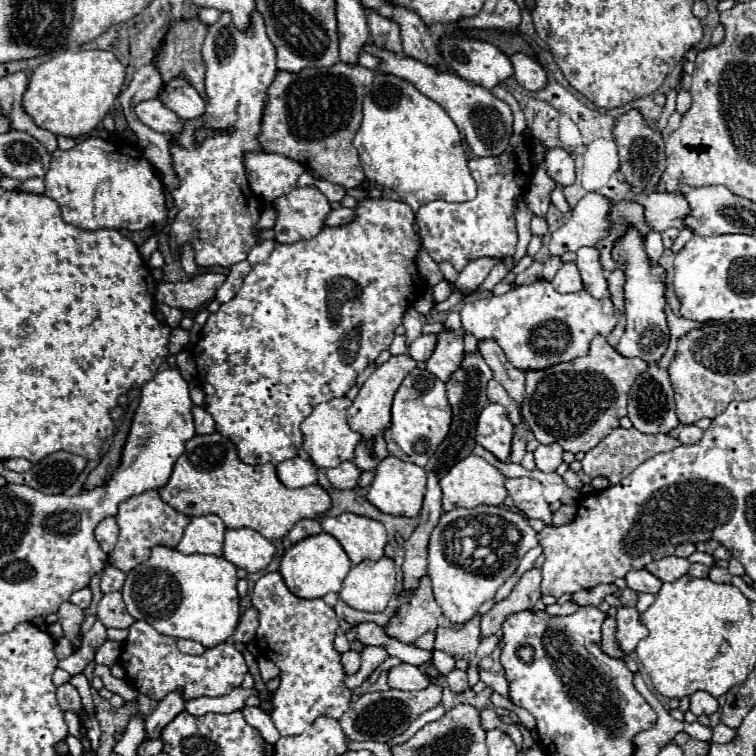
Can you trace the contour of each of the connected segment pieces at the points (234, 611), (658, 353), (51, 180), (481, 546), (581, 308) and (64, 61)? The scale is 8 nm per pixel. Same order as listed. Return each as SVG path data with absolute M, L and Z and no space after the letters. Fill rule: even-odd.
M153 547L149 561L127 573L121 589L133 619L147 621L161 635L193 639L205 649L227 641L239 623L237 567L217 555L183 555L177 549Z
M627 227L625 235L615 241L611 249L615 263L623 263L625 273L625 317L627 327L617 345L617 351L623 357L641 357L647 363L659 361L669 345L669 327L665 317L665 279L667 273L659 263L651 263L645 251L645 239L635 227Z
M87 137L85 141L77 143L69 151L53 151L51 153L51 165L45 175L45 195L55 199L61 207L61 217L65 223L93 231L93 229L145 229L152 227L153 234L147 239L139 252L145 261L149 261L151 253L158 248L159 240L155 235L163 230L167 224L167 207L165 207L165 195L163 185L155 177L151 163L143 157L139 147L125 145L125 143L109 143L101 137Z
M479 505L475 509L453 509L443 513L431 533L427 557L433 595L443 615L453 625L463 625L473 619L479 605L493 599L495 591L513 575L523 555L533 547L537 547L537 535L527 519L505 507Z
M545 279L531 285L517 285L505 295L467 301L459 315L465 333L479 341L497 341L509 363L521 371L541 371L587 355L591 339L595 335L607 337L617 325L611 299L593 299L587 291L563 295Z
M65 49L53 59L41 63L27 85L23 105L33 121L55 135L81 137L91 133L111 111L125 81L125 67L113 51Z

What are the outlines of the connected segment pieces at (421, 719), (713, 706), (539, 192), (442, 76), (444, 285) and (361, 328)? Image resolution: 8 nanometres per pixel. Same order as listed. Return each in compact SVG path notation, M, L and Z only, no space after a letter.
M437 705L437 707L433 707L433 709L429 709L429 711L425 711L423 715L419 715L411 725L409 725L409 729L403 733L403 735L397 735L397 737L393 737L391 739L391 743L403 743L405 739L411 739L425 723L429 723L429 721L437 721L437 719L441 719L443 717L443 713L445 713L445 709L443 709L443 705Z
M697 691L691 695L691 711L699 715L713 715L719 709L717 699L707 691Z
M541 165L541 167L535 171L535 175L533 175L533 179L531 179L531 185L529 185L527 193L525 193L527 207L531 209L533 215L545 217L547 207L551 205L549 195L551 195L551 191L553 191L553 187L555 187L553 179L549 179L545 167Z
M365 45L365 51L373 53L373 55L381 55L379 71L393 73L401 79L411 81L423 95L427 95L429 99L433 99L435 103L439 103L445 109L445 113L453 119L453 123L457 125L457 129L461 133L465 153L469 159L497 157L505 151L505 147L509 145L509 139L513 135L513 129L511 129L513 115L511 115L509 105L505 101L493 97L489 89L485 89L481 85L469 85L465 79L461 79L453 71L439 73L435 67L423 65L421 61L415 61L411 57L397 57L395 53L379 49L375 45Z
M441 281L441 283L437 283L433 287L433 299L435 299L435 303L445 301L449 295L451 295L451 285L447 281Z
M367 197L367 199L357 201L357 207L353 211L355 211L355 219L351 223L341 225L341 227L325 227L319 231L319 235L315 235L307 241L297 241L291 245L279 243L263 263L253 265L249 275L243 281L241 291L229 303L223 303L217 313L209 315L207 323L203 327L201 339L193 347L193 359L197 363L199 381L207 395L205 411L209 411L209 415L215 419L217 431L221 435L229 437L237 445L239 457L249 465L261 465L261 463L269 463L269 461L273 465L277 465L285 459L293 459L297 455L297 449L301 449L301 443L303 443L303 435L299 431L301 421L321 401L331 401L335 397L343 397L355 385L357 375L367 365L371 365L381 351L389 349L389 345L395 337L395 327L401 325L401 321L403 321L403 313L419 297L419 289L425 289L425 285L421 283L421 277L417 273L417 265L415 265L417 253L419 253L423 241L413 227L413 223L415 223L413 209L403 201Z

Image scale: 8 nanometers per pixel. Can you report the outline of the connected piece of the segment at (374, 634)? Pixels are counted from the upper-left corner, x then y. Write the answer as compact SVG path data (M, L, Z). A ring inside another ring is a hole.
M363 623L353 627L353 633L359 633L361 643L385 643L385 635L381 635L381 627L375 623Z

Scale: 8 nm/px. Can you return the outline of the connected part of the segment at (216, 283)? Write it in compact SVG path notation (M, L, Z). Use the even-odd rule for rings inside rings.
M221 273L195 275L185 283L161 281L155 289L155 299L181 311L195 311L215 297L215 291L223 285L223 281L225 275Z

